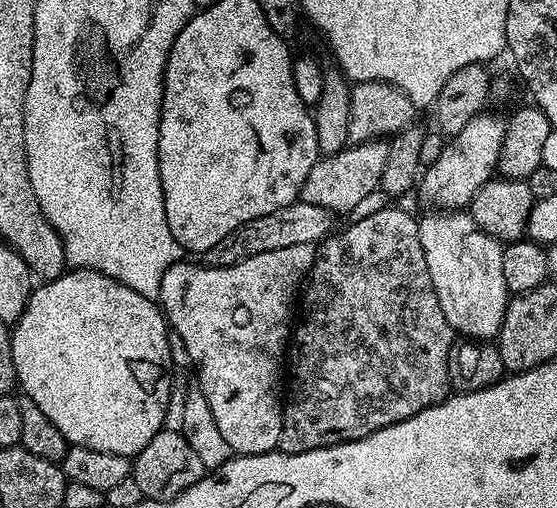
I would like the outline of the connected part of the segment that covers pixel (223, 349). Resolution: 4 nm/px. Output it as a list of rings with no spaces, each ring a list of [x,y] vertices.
[[[313,244],[285,246],[285,250],[253,254],[253,258],[245,258],[224,268],[210,268],[202,262],[180,262],[169,266],[169,270],[165,270],[165,278],[161,278],[158,303],[167,317],[170,331],[180,335],[182,351],[187,351],[188,358],[195,363],[195,372],[199,375],[196,376],[197,383],[209,402],[209,410],[213,410],[217,430],[221,430],[225,442],[229,442],[232,453],[256,456],[278,449],[283,425],[279,367],[282,364],[284,367],[285,353],[289,348],[297,293],[315,265],[316,251]]]

